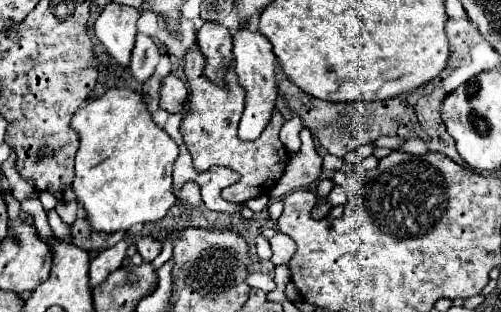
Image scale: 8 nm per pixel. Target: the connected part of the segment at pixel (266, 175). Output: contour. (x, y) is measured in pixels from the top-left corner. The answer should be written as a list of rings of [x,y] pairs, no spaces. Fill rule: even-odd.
[[[196,47],[196,49],[188,51],[184,71],[188,77],[188,87],[190,87],[190,111],[180,125],[180,133],[192,155],[194,169],[202,173],[202,171],[210,169],[212,165],[226,165],[226,167],[238,171],[242,175],[240,181],[222,189],[222,199],[226,199],[226,201],[246,203],[248,199],[266,195],[276,185],[276,181],[280,179],[280,175],[288,163],[288,151],[278,137],[284,117],[278,111],[274,111],[272,123],[264,129],[264,133],[256,141],[242,141],[242,139],[238,139],[238,121],[244,111],[244,89],[240,87],[234,69],[232,67],[228,69],[226,87],[208,83],[206,75],[204,75],[204,57]]]

